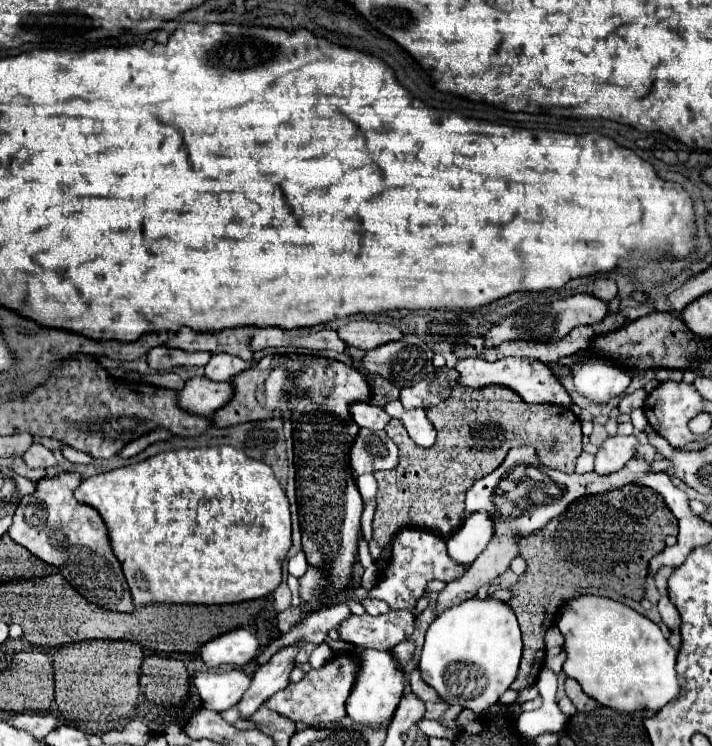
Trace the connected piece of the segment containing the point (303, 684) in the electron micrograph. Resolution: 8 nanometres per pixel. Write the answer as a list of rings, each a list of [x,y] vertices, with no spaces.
[[[340,652],[324,668],[320,668],[320,670],[312,668],[310,672],[306,672],[306,676],[300,682],[290,684],[288,688],[270,696],[266,704],[274,712],[278,712],[278,714],[282,714],[294,722],[304,722],[306,726],[312,726],[312,728],[332,726],[332,724],[338,724],[346,716],[344,702],[352,690],[356,674],[358,674],[356,658],[352,654],[348,656],[348,654]]]

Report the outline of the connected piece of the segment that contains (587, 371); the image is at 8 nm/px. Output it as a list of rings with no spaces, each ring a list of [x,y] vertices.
[[[586,354],[586,358],[560,358],[558,362],[572,370],[576,390],[592,402],[608,402],[624,394],[632,378],[632,374],[616,362],[608,362],[606,358],[596,358],[590,354]]]

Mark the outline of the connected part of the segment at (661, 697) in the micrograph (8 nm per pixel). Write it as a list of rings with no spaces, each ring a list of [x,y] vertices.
[[[584,594],[584,596],[568,600],[560,608],[556,624],[566,638],[566,644],[564,644],[566,676],[578,680],[582,690],[590,698],[598,700],[602,706],[616,708],[620,712],[636,712],[636,710],[658,712],[664,704],[672,702],[678,696],[680,686],[678,686],[678,678],[676,678],[676,670],[674,670],[676,650],[668,644],[662,630],[652,620],[638,614],[630,606],[616,602],[612,598]]]

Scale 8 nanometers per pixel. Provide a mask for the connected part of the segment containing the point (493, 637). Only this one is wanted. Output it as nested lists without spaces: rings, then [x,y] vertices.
[[[468,598],[444,610],[430,624],[420,654],[422,678],[448,704],[462,704],[480,714],[510,688],[522,654],[522,638],[516,614],[496,598]]]

